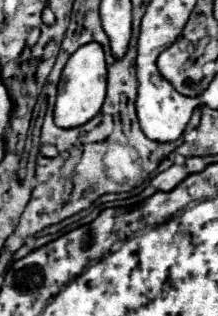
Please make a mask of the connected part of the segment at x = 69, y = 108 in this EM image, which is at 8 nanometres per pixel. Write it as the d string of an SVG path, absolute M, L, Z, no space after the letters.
M88 43L82 45L76 53L70 55L60 83L58 83L58 97L56 97L56 107L54 107L54 123L62 129L72 129L80 127L86 121L90 121L102 107L106 97L106 61L104 61L104 51L98 43Z

